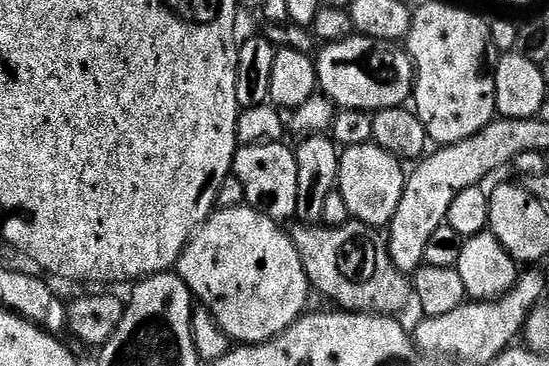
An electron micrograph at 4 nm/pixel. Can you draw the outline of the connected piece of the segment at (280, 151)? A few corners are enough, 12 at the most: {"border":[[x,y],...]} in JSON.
{"border":[[287,143],[239,145],[233,175],[245,202],[280,223],[297,211]]}

